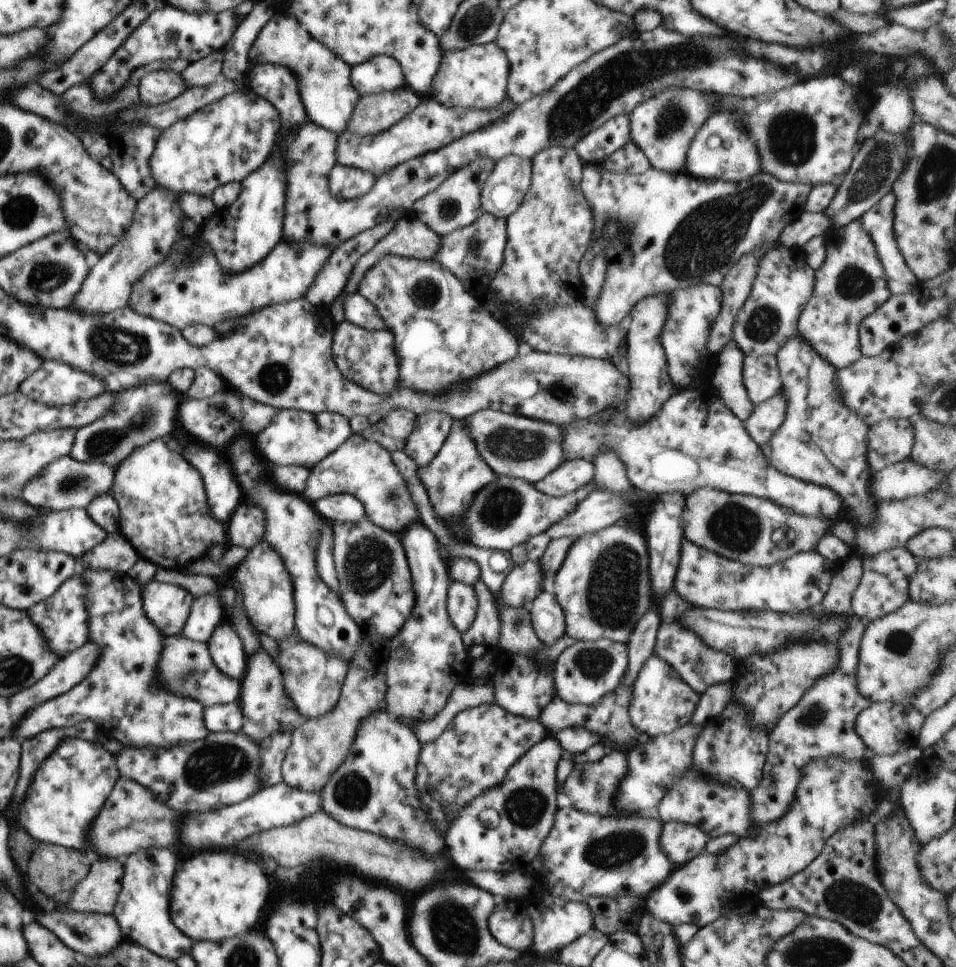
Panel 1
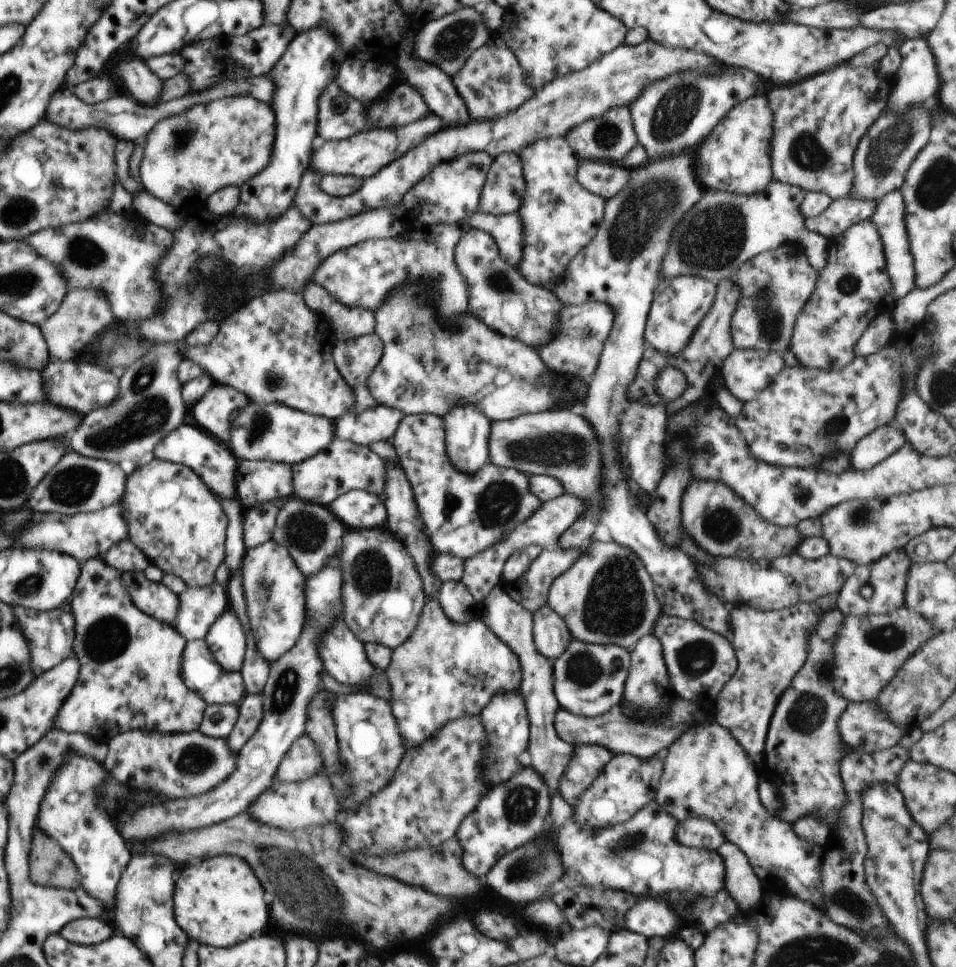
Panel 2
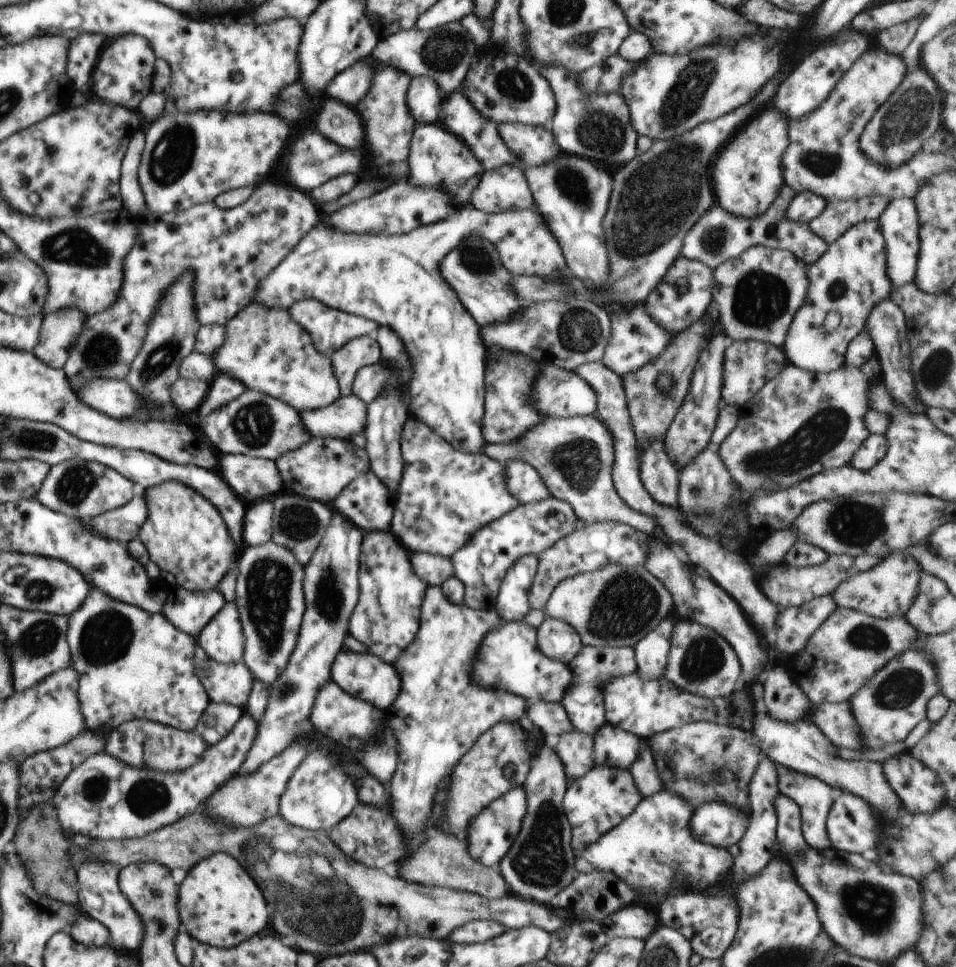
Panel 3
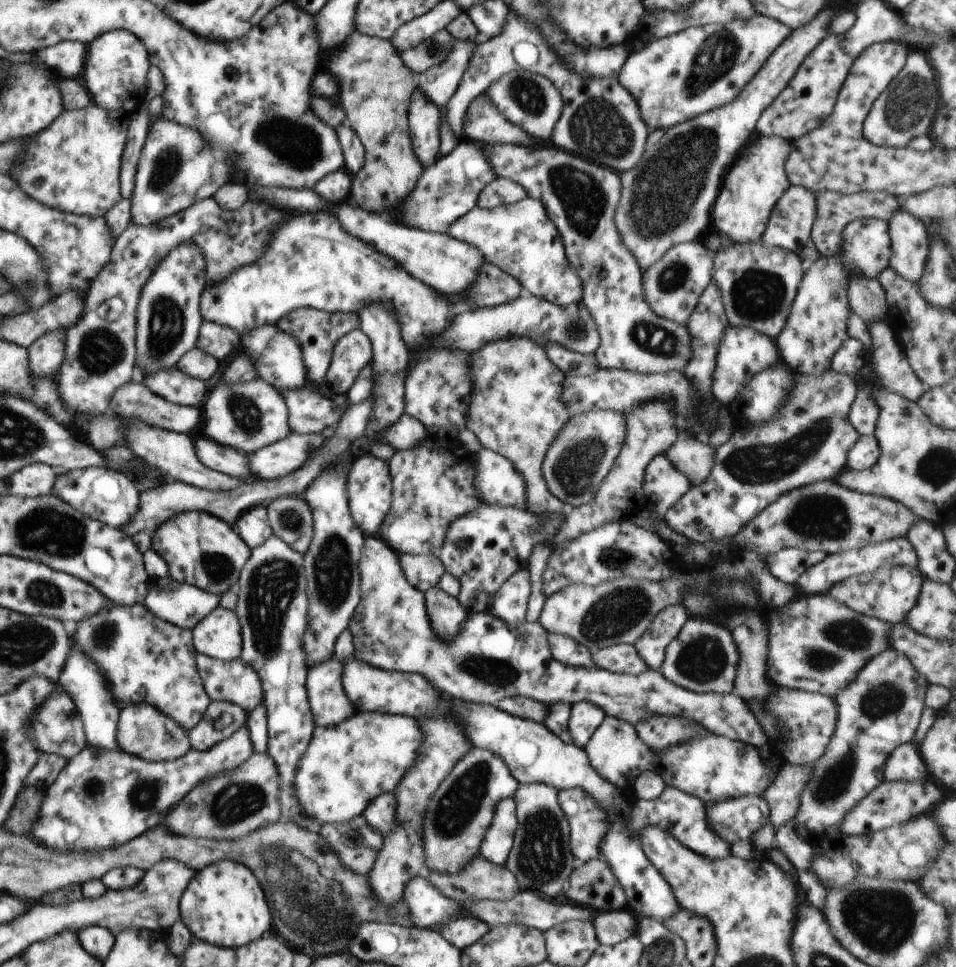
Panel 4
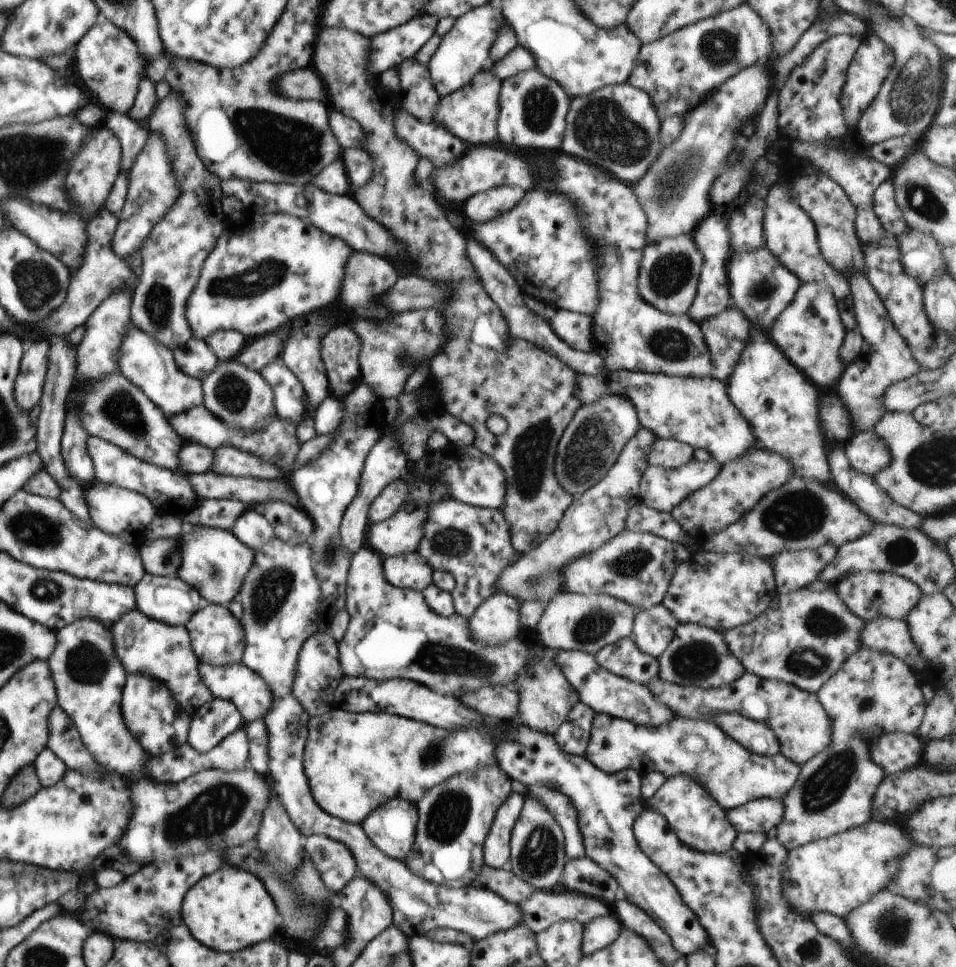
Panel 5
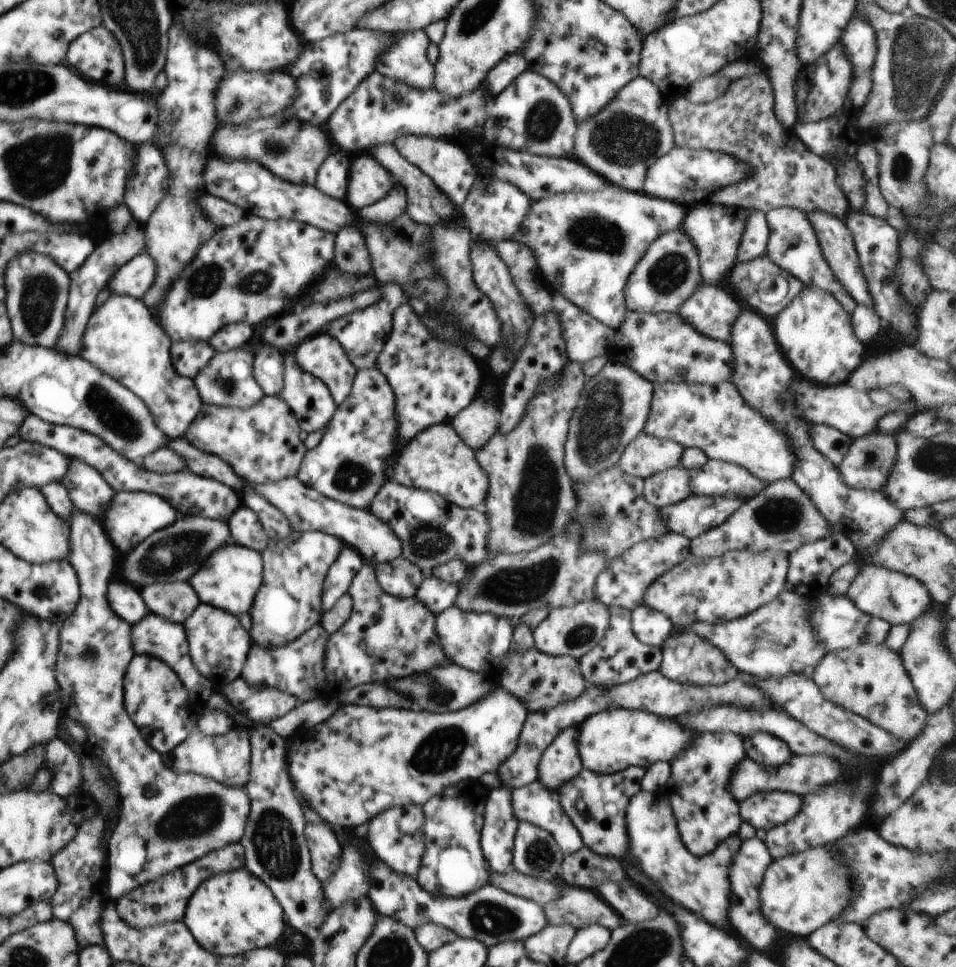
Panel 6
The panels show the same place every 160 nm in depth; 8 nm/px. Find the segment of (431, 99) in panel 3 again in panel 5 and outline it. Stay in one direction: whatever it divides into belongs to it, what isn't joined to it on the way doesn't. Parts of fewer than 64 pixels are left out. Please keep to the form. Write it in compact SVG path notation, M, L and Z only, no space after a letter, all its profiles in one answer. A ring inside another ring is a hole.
M491 5L475 8L457 17L452 30L441 37L439 47L426 66L440 97L464 88L476 74L487 68L490 49L502 23L506 23L503 14L493 10Z

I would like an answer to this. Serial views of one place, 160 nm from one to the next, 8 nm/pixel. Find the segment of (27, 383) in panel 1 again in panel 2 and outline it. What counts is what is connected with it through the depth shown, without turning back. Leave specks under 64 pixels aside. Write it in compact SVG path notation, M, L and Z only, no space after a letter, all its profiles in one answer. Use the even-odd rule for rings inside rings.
M78 358L71 361L50 362L41 370L41 377L44 394L48 401L60 407L74 409L83 415L109 405L117 397L119 391L119 378L113 372L82 362ZM48 386L52 386L52 398L50 398Z

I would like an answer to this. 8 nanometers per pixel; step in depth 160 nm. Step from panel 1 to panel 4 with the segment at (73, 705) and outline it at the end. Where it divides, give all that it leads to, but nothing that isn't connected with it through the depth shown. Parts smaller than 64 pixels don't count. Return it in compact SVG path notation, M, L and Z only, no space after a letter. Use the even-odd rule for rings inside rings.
M110 603L96 614L80 620L71 636L72 643L88 655L100 669L99 673L103 676L105 686L120 711L131 704L146 703L175 720L187 731L200 722L212 701L197 671L195 658L198 652L192 637L190 629L158 618L140 603L132 606Z

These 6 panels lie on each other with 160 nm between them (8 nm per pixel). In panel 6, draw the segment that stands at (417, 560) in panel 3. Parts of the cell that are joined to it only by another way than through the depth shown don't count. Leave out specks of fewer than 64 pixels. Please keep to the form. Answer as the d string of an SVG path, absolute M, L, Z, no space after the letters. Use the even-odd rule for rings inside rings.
M404 555L387 563L378 563L374 567L380 586L392 596L416 596L420 583L425 579L421 568Z

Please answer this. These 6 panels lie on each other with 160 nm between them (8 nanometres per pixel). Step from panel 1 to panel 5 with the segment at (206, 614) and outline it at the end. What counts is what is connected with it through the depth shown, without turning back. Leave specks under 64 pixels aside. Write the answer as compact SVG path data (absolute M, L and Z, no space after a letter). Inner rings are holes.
M144 573L139 583L133 588L135 592L136 608L146 616L154 620L171 624L185 624L198 612L204 604L203 596L189 584L176 577L152 576L150 573Z

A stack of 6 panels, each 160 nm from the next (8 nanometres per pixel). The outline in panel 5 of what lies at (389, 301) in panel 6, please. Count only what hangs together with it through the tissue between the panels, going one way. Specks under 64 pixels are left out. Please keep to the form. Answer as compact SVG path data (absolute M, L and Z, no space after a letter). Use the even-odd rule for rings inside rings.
M436 310L400 312L386 318L378 326L366 320L358 320L350 326L356 334L360 334L359 365L362 382L379 398L396 398L404 390L406 380L414 372L414 366L420 364L422 358L426 362L432 360L448 340L448 334L444 330L444 316Z

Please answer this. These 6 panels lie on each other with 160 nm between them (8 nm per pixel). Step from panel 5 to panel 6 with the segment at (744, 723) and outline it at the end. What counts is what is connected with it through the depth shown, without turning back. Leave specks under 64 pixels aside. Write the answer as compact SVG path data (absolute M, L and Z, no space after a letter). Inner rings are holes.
M756 731L746 740L744 738L746 737L742 736L746 756L755 760L758 764L763 764L767 770L770 767L775 767L786 762L792 754L788 744L772 733Z

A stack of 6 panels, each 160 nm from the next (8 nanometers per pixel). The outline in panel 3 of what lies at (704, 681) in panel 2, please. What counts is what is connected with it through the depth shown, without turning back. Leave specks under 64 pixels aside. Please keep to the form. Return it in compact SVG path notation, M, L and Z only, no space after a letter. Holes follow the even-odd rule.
M682 620L673 626L669 641L670 652L664 678L680 690L706 699L728 698L738 690L742 672L738 655L719 633L696 622Z

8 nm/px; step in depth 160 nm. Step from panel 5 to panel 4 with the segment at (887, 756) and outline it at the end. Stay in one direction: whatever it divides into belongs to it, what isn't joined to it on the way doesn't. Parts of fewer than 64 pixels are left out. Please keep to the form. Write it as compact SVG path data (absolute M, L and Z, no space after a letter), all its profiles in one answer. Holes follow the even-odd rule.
M904 743L895 748L888 757L888 762L884 766L884 778L886 780L916 780L926 781L930 778L927 766L920 754L916 744Z

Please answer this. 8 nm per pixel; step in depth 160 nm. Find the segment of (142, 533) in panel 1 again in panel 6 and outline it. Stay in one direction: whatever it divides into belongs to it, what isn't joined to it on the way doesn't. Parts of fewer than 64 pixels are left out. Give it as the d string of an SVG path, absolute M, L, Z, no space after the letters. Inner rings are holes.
M230 541L217 548L187 580L202 603L224 609L239 617L249 612L263 579L261 553Z

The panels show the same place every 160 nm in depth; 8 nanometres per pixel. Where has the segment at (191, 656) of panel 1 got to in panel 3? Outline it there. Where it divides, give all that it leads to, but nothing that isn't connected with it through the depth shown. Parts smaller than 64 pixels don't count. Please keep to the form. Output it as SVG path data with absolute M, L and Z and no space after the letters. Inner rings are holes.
M196 644L194 664L194 672L207 690L210 702L245 708L254 678L243 660L230 664L216 662Z

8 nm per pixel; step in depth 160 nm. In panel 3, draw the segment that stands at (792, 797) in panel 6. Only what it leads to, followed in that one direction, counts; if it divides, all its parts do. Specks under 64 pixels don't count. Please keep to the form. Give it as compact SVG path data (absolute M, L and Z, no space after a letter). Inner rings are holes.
M704 803L693 811L689 829L700 842L727 849L739 844L748 828L750 815L746 818L740 814L741 810L726 803Z

